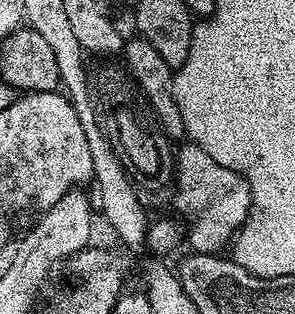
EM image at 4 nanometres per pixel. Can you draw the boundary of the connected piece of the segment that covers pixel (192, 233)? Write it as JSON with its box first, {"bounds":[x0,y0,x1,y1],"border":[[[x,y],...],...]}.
{"bounds":[174,142,251,256],"border":[[[190,142],[183,145],[185,145],[184,148],[181,150],[179,148],[174,157],[175,186],[178,189],[177,200],[187,208],[203,208],[195,220],[195,225],[189,228],[190,251],[200,256],[213,256],[222,253],[222,248],[226,244],[228,247],[234,241],[239,229],[247,221],[247,214],[251,210],[251,186],[241,174],[221,166],[221,162],[213,162],[213,158],[209,158],[209,154],[205,154],[205,150],[201,150],[201,146]]]}

